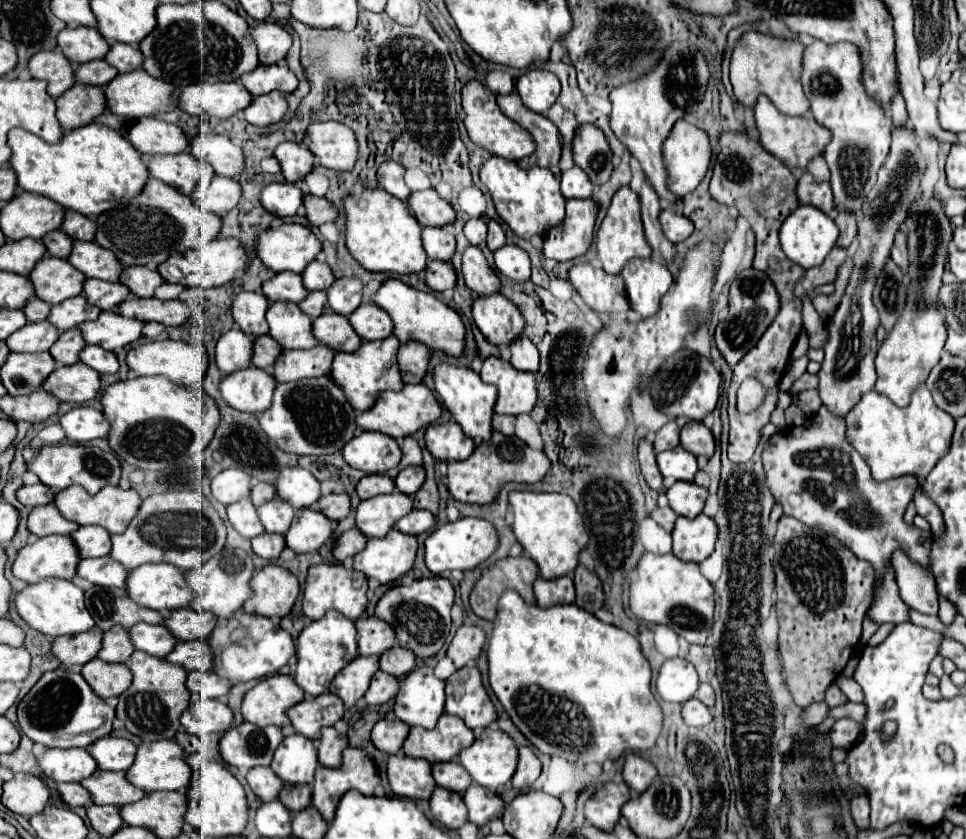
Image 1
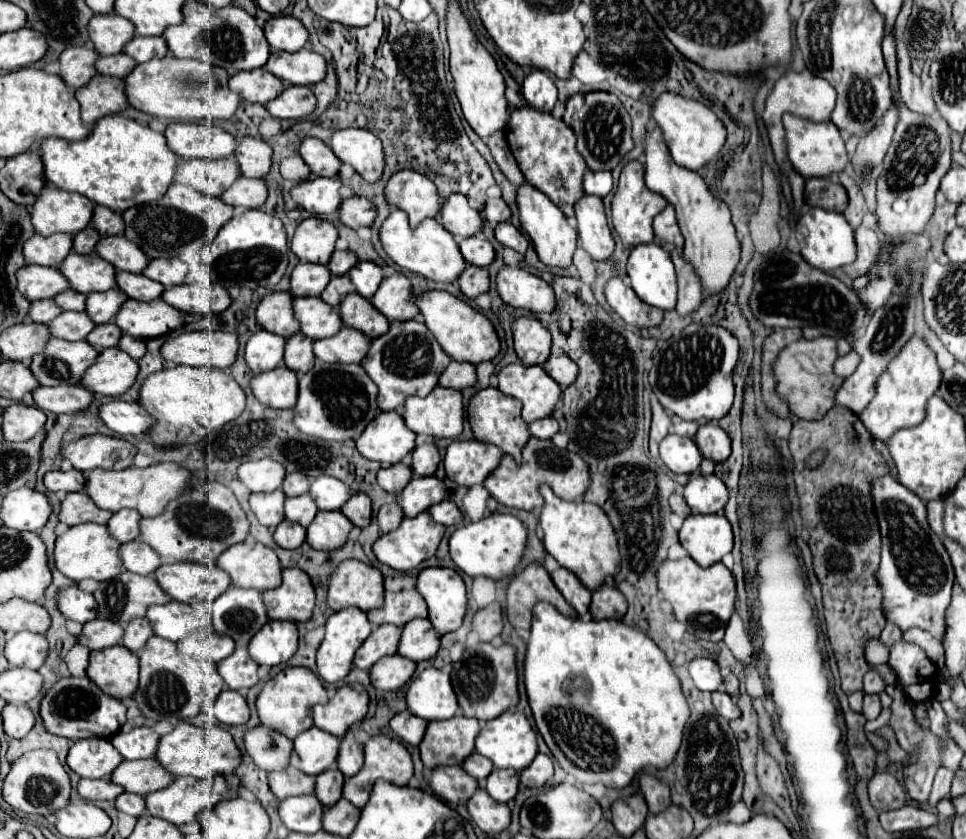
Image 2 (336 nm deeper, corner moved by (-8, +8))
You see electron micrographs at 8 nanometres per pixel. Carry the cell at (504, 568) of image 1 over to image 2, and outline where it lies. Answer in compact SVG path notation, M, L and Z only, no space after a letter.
M532 561L524 571L520 571L510 579L510 585L506 589L506 615L510 625L528 631L532 619L532 607L538 601L552 603L564 615L576 617L576 611L564 601L544 565Z

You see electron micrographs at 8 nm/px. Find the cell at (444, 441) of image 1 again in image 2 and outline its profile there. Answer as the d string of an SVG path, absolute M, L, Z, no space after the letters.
M478 439L452 441L444 457L446 475L464 487L482 485L484 477L500 463L500 457L502 451L496 445Z

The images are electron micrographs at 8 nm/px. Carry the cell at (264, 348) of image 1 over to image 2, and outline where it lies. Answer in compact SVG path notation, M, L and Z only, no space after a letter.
M302 333L292 335L286 339L286 351L284 351L284 365L296 373L306 373L314 365L314 353L312 353L312 339L304 337Z

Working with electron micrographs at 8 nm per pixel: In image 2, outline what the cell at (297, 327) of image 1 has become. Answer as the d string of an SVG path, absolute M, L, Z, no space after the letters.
M294 297L294 317L300 321L300 331L310 339L326 339L340 331L342 319L336 307L330 307L320 297Z

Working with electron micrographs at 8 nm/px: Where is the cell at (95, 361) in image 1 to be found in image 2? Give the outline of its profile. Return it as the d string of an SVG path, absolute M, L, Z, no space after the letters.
M122 335L120 341L118 341L118 349L128 353L134 361L140 361L146 353L146 345L142 339L136 339L136 337L130 337L130 335Z

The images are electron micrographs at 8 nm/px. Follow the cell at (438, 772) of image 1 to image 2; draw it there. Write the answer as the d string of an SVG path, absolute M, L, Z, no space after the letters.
M472 753L472 755L468 755L464 761L462 761L462 769L468 773L468 775L472 775L472 777L476 777L478 781L484 781L486 777L488 777L488 773L494 769L494 765L492 765L492 761L488 761L486 757L480 757L480 753Z

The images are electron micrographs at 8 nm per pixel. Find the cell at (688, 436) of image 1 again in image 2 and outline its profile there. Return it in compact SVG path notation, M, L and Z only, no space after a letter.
M706 423L698 429L696 437L694 437L694 443L698 445L700 453L718 463L718 461L726 461L728 455L730 455L730 437L728 433L716 425L716 423Z

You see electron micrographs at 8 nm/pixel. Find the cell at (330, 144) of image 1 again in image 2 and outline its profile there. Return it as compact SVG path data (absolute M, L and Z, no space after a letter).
M338 129L332 135L330 149L342 163L350 163L368 183L380 179L384 169L382 143L368 129Z

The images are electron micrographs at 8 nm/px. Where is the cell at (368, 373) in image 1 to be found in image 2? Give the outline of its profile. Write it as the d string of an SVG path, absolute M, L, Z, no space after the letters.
M410 319L390 323L388 333L372 339L370 351L360 365L364 367L368 377L378 385L378 407L382 411L394 411L402 407L406 397L410 395L426 397L436 387L438 377L446 369L448 361L452 359L440 349L428 327L420 319Z

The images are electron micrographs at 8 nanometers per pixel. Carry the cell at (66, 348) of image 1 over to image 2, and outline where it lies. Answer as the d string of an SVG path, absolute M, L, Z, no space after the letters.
M104 323L104 325L96 325L88 333L86 341L96 349L106 349L106 347L116 347L120 335L122 335L120 327L116 327L114 323Z

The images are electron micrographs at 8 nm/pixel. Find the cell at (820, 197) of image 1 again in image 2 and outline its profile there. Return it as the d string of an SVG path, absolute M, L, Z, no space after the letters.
M810 177L810 179L806 179L804 195L806 195L806 201L810 205L824 207L824 209L830 209L830 211L842 213L848 205L846 189L840 183L832 181L830 177Z

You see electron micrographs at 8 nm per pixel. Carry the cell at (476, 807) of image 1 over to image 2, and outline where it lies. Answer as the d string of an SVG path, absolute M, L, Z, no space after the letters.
M494 769L486 779L486 791L498 803L512 801L518 791L516 773L512 773L512 769Z

